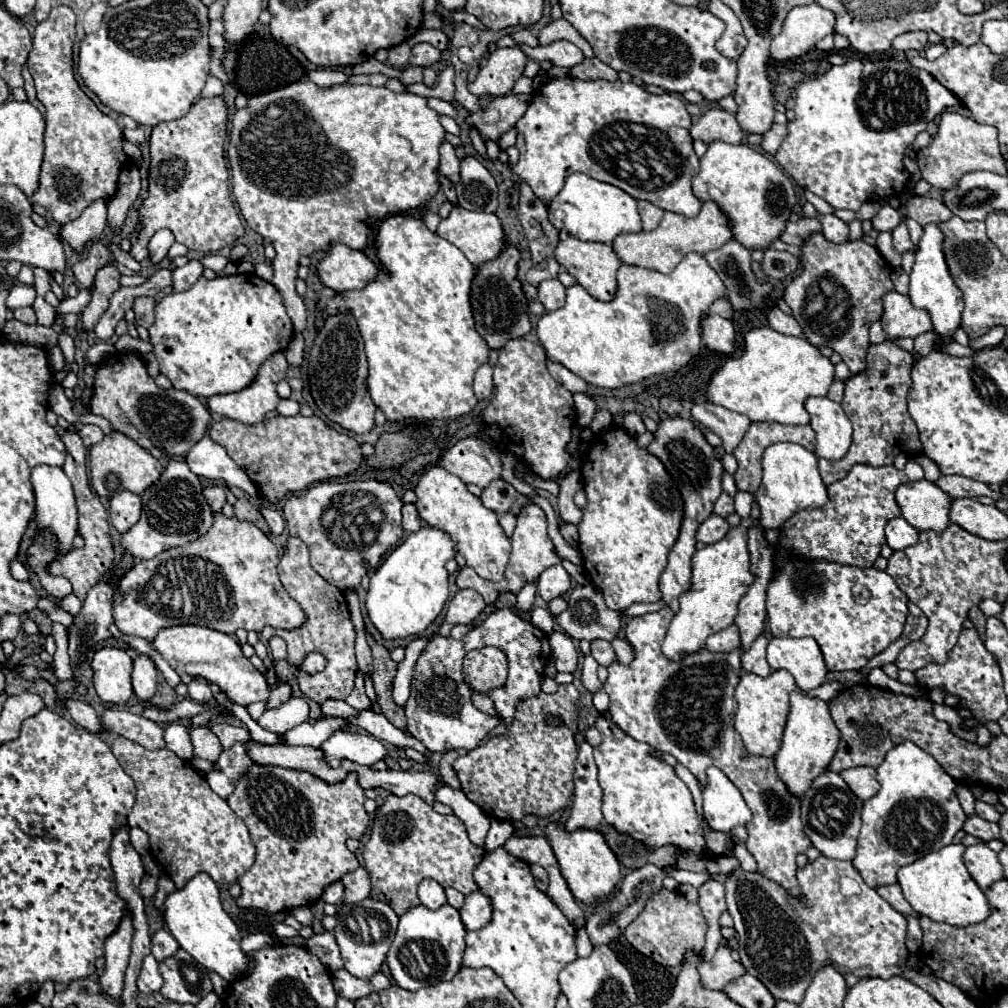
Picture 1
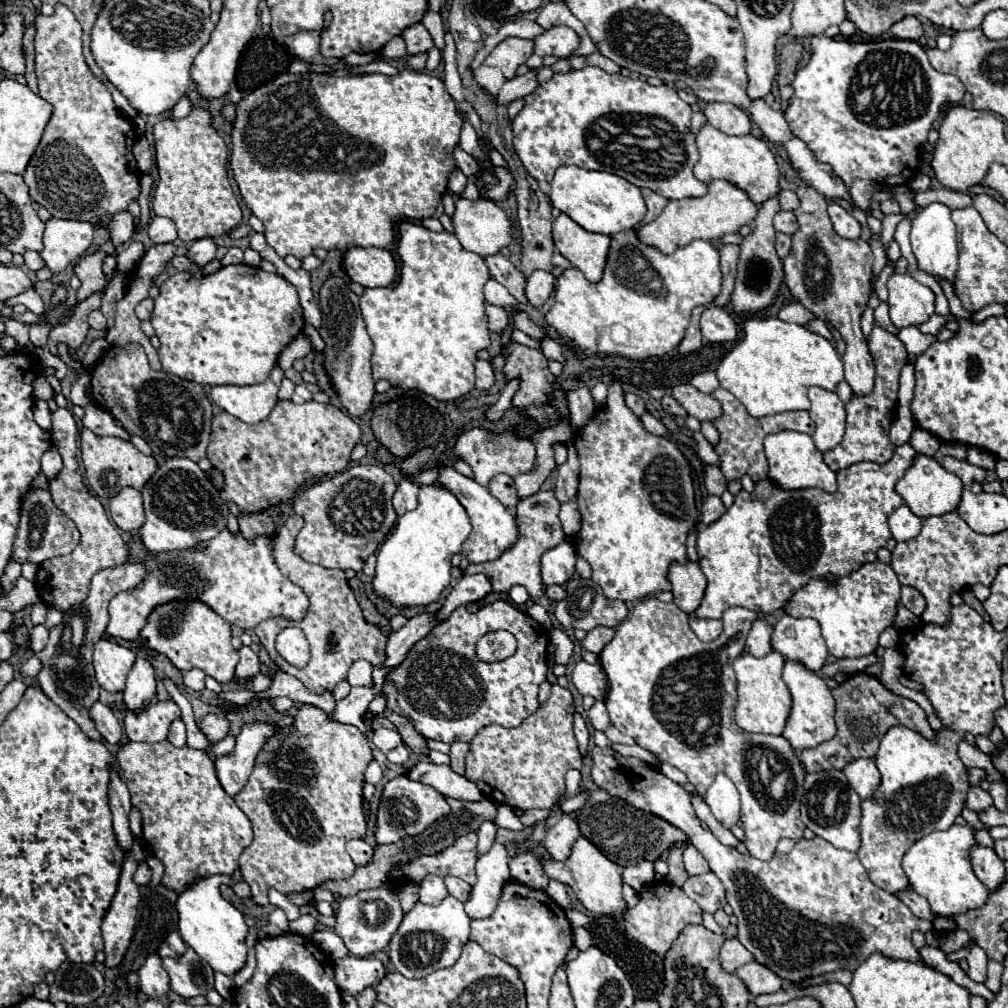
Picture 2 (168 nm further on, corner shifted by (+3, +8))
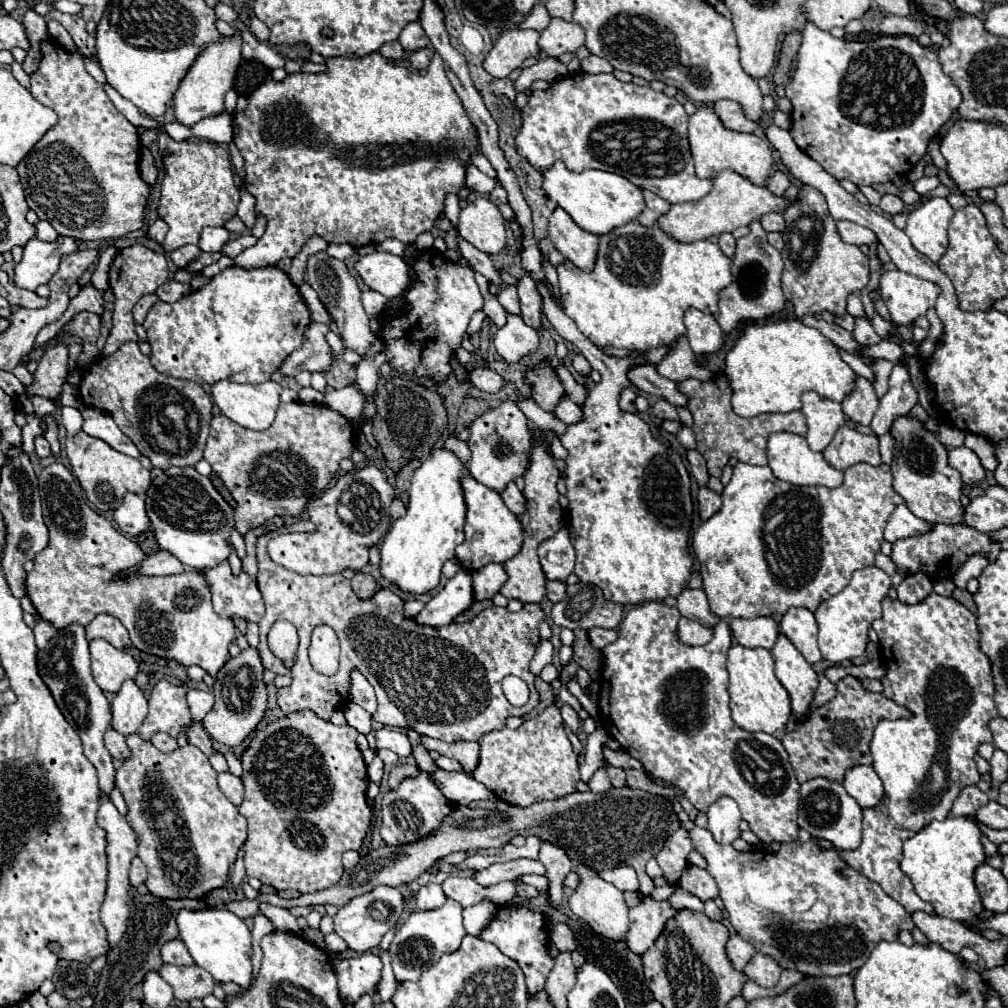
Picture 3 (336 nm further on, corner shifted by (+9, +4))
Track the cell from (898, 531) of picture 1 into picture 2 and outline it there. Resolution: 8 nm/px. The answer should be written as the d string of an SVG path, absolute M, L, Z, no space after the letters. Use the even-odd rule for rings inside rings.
M902 505L888 517L888 525L890 525L892 537L896 541L908 541L920 533L922 519L916 517L914 513L910 513L910 509L906 505Z

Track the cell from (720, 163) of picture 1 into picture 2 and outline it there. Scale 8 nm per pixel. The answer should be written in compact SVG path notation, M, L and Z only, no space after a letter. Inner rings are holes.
M706 123L696 135L696 145L698 145L700 161L694 165L694 177L700 179L702 183L710 183L714 179L732 181L732 185L744 189L748 197L752 197L754 205L762 205L764 201L768 201L768 197L776 197L780 193L780 185L778 185L780 171L774 153L770 151L764 139L756 139L754 135L732 137Z

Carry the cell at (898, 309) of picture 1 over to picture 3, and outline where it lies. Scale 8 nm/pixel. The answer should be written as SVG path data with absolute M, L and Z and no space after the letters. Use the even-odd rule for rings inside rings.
M894 269L882 273L880 295L890 309L894 323L912 325L916 317L934 307L940 289L932 281Z

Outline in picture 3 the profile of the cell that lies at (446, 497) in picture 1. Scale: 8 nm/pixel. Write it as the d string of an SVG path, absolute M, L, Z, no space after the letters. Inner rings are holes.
M470 475L464 477L462 487L468 505L468 513L466 513L468 529L464 529L466 535L464 543L456 547L456 559L460 561L460 565L466 571L476 571L488 563L504 563L510 557L514 557L522 549L522 537L524 537L520 519L504 505L498 491L478 483L474 477Z

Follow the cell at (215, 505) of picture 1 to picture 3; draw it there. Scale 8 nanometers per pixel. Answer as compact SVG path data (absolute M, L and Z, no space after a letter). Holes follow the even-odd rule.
M282 403L274 423L264 431L250 431L228 419L212 417L204 459L236 499L236 531L246 535L276 515L300 517L314 497L322 495L340 469L340 461L354 451L352 425L338 411L316 403Z

